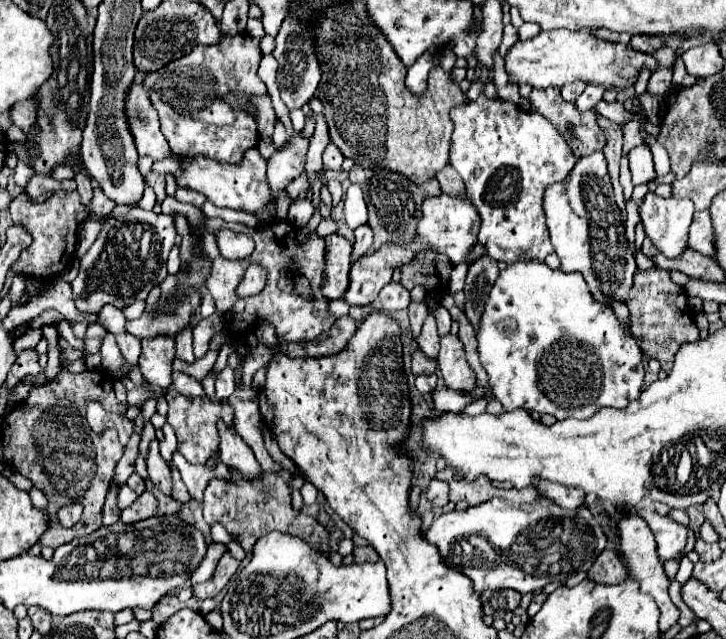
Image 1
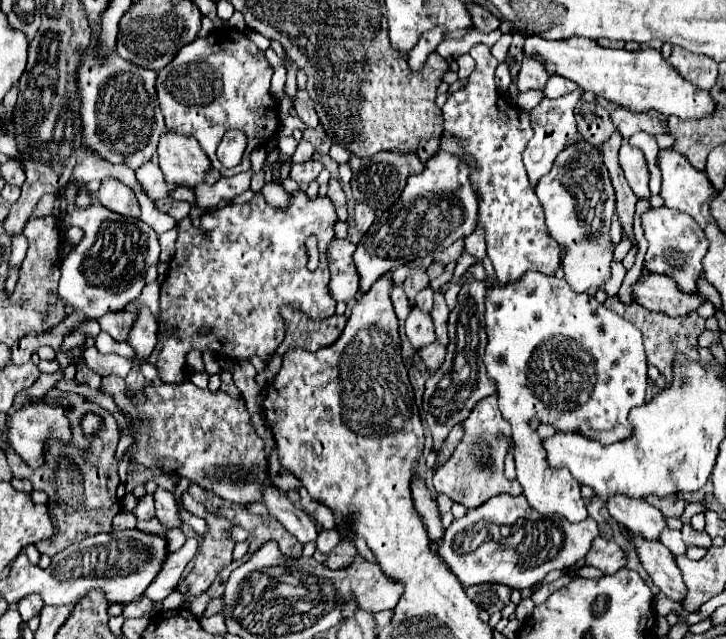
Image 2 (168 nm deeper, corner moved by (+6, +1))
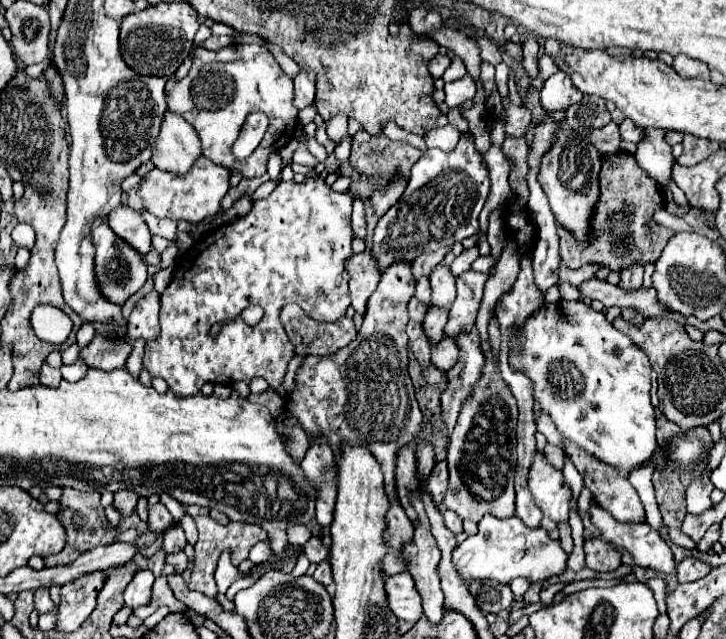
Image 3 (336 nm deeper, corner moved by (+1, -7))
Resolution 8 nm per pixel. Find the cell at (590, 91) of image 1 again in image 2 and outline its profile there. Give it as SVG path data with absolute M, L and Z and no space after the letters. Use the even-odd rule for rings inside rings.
M576 89L574 93L568 93L564 97L558 97L558 99L548 99L544 97L542 103L538 107L534 107L530 111L530 117L532 117L532 127L534 127L534 137L532 141L528 143L528 149L524 151L524 165L528 169L528 177L532 177L532 183L536 187L538 179L542 175L546 175L550 169L552 169L552 163L556 159L556 155L572 145L578 137L578 131L576 131L576 117L574 117L574 107L576 103L580 101L582 97L582 91Z

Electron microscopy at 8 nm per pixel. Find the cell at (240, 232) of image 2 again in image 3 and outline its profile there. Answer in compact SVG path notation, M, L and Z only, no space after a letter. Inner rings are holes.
M315 177L315 179L307 179L303 183L279 183L275 187L275 191L267 197L267 199L257 199L251 213L245 215L243 219L235 221L235 223L225 223L225 225L219 225L215 231L207 233L205 237L201 237L191 249L187 249L185 253L179 255L177 259L177 265L175 265L175 273L173 273L173 279L169 283L169 287L163 291L161 295L161 333L157 335L157 339L153 341L147 341L145 345L145 357L143 357L143 367L151 373L151 377L163 377L169 385L169 389L177 395L197 395L201 391L201 387L205 383L223 383L223 385L231 385L231 383L237 383L237 381L245 381L249 383L253 377L263 377L271 387L279 387L283 383L283 377L285 377L285 371L287 371L287 365L291 361L291 357L295 355L295 347L291 345L281 321L279 321L279 311L283 305L287 303L297 303L309 317L313 317L315 321L339 321L341 317L345 317L345 311L347 307L351 305L351 299L349 299L349 289L347 289L347 283L349 283L349 275L345 271L345 263L347 259L353 255L353 249L351 249L351 241L355 239L353 235L353 229L351 229L351 207L353 207L353 201L359 199L355 191L347 189L343 193L337 193L333 191L325 179L321 177ZM249 305L259 305L265 313L263 313L263 319L255 325L255 327L249 327L241 321L241 311ZM221 323L221 331L217 337L211 335L211 327Z

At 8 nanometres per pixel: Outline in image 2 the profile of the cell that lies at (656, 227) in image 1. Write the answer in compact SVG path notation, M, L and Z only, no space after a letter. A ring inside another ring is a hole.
M662 205L650 207L646 213L642 213L642 227L650 245L644 259L644 267L648 267L652 273L662 273L676 279L682 289L696 291L696 279L702 275L700 261L708 249L708 239L704 237L698 223L690 215Z

